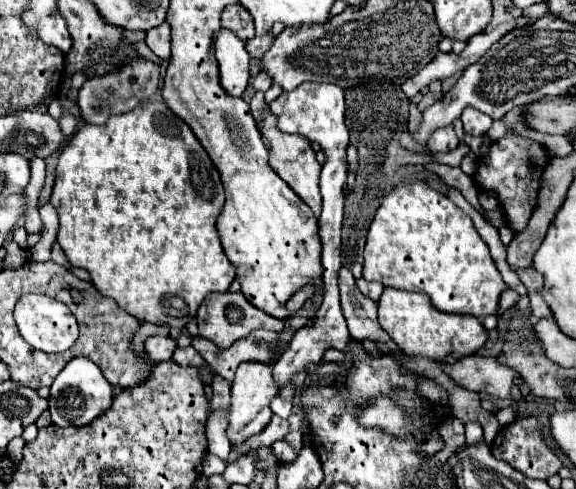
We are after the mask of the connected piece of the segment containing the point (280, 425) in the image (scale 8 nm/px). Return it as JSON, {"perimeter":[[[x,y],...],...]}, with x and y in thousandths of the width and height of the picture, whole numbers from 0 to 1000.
{"perimeter":[[[474,849],[470,861],[467,861],[467,869],[464,869],[464,877],[460,877],[453,890],[436,894],[436,902],[429,902],[425,910],[418,910],[415,918],[408,918],[394,943],[405,943],[405,939],[411,939],[415,930],[425,930],[429,922],[439,922],[439,918],[446,918],[446,914],[453,914],[453,910],[464,910],[464,914],[467,914],[474,902],[491,898],[498,885],[502,885],[502,861],[498,861],[498,857],[488,857],[488,853],[481,853],[481,849]]]}

